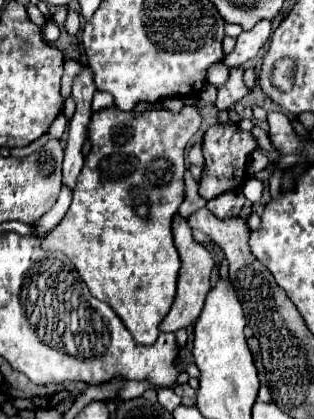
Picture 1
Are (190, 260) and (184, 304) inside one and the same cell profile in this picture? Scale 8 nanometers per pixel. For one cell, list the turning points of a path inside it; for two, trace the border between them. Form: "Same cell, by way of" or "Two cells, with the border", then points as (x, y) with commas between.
Same cell, by way of (192, 290)

